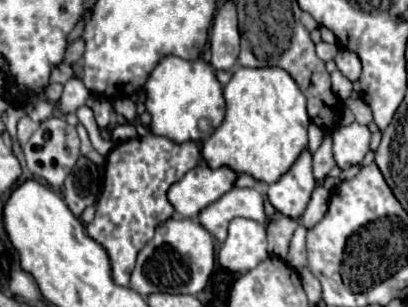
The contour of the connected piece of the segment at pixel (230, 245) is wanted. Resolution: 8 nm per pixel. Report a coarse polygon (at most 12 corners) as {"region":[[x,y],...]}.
{"region":[[237,217],[221,267],[247,273],[267,257],[265,225]]}

